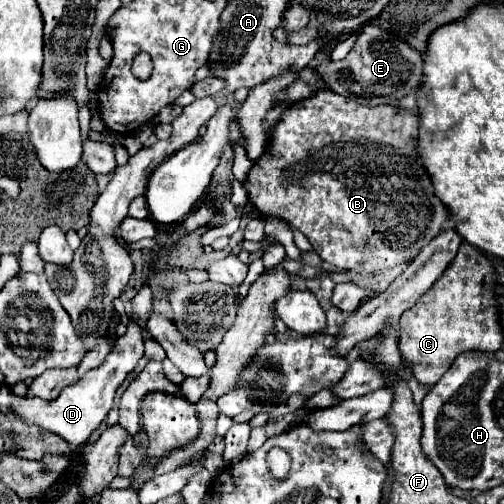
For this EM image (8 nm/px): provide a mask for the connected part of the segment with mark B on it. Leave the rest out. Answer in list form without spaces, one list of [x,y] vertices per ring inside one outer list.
[[[321,89],[317,91],[313,97],[291,103],[279,123],[275,127],[271,127],[271,139],[269,139],[269,147],[265,149],[265,153],[261,155],[259,163],[255,161],[255,165],[251,167],[243,187],[249,195],[249,201],[255,205],[255,209],[259,211],[261,219],[281,219],[285,221],[291,229],[301,231],[313,245],[313,251],[327,263],[349,271],[349,273],[357,273],[357,275],[373,275],[375,271],[385,271],[385,269],[393,269],[403,261],[411,261],[415,259],[415,255],[433,239],[439,235],[443,221],[449,217],[445,205],[435,197],[433,193],[433,183],[429,179],[429,175],[425,173],[425,169],[421,167],[421,163],[417,161],[415,155],[415,143],[417,143],[417,127],[419,127],[419,117],[409,113],[409,111],[399,111],[391,105],[379,105],[379,107],[363,107],[357,105],[353,99],[347,99],[343,95],[335,95],[331,89]]]

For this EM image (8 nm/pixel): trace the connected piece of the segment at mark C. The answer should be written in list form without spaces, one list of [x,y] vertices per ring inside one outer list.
[[[463,243],[441,279],[437,279],[437,283],[419,297],[415,307],[401,315],[399,351],[403,361],[411,363],[411,373],[419,383],[433,387],[463,353],[495,353],[503,347],[503,329],[497,309],[499,303],[493,287],[495,273],[489,259],[473,245]]]

